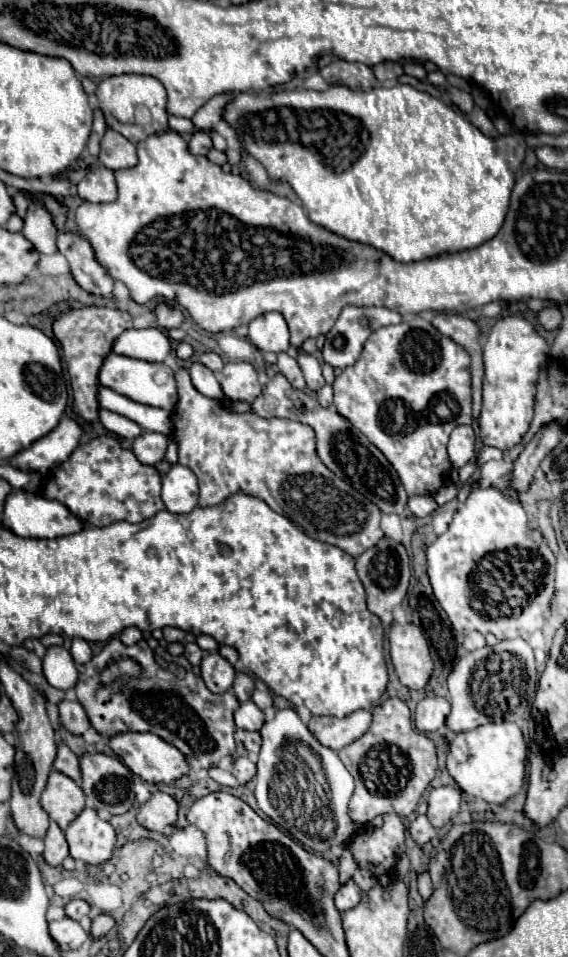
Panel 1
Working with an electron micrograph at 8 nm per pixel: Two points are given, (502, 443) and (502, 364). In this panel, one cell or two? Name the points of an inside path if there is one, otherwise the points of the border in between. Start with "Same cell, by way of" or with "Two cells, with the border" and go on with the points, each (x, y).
Same cell, by way of (514, 433), (519, 407), (506, 385)

